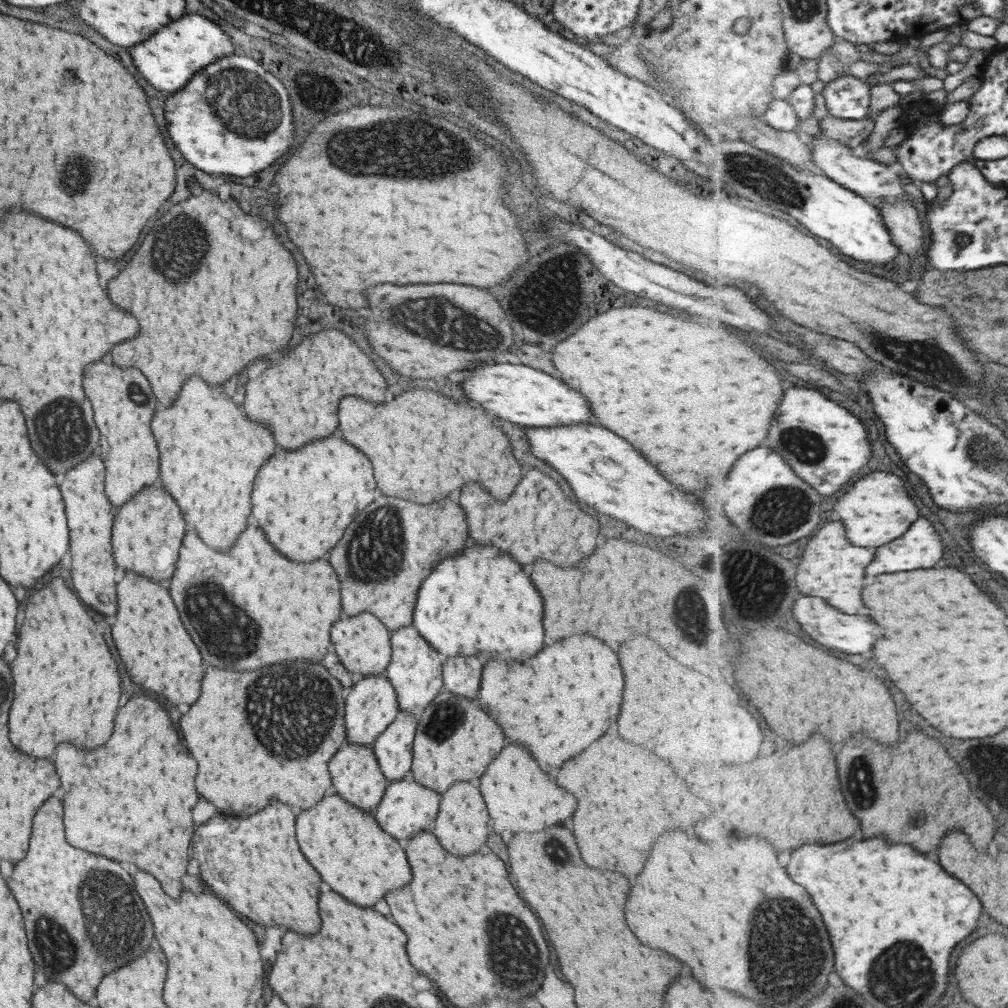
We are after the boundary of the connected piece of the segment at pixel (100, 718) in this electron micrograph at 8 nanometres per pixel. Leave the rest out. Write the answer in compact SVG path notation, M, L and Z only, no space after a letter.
M50 578L30 596L22 622L24 626L20 626L18 632L18 658L12 666L14 700L10 708L10 740L24 754L38 758L50 758L58 742L74 742L82 750L104 746L112 734L120 706L120 672L104 636L96 632L96 624L88 616L84 604L62 578Z

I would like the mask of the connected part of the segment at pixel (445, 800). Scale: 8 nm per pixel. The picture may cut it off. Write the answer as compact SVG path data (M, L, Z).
M458 782L441 796L438 818L434 822L434 836L450 854L466 856L466 854L478 852L480 846L486 842L488 820L490 820L484 798L480 796L480 790L476 786L472 786L470 782Z

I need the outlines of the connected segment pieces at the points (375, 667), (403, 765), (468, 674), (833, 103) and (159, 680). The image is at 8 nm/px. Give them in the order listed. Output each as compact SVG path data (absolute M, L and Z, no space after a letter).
M369 611L358 614L356 618L343 616L332 626L332 644L341 663L346 667L354 679L367 674L384 674L386 667L391 663L392 644L391 633L376 616Z
M399 710L394 722L373 744L380 770L387 780L402 780L411 772L413 742L418 720L406 710Z
M470 656L446 658L443 664L443 686L456 696L474 700L480 690L482 662Z
M851 74L826 84L823 95L829 113L847 120L870 119L873 108L873 85Z
M128 572L118 584L118 614L116 614L116 624L112 628L112 636L114 636L116 648L120 652L120 658L124 662L124 668L130 674L130 680L134 684L164 696L172 704L190 704L192 706L198 700L200 684L202 684L202 676L204 676L202 656L198 652L198 646L188 636L184 624L180 622L178 610L166 588L162 588L160 584L154 584L152 580L146 580L134 572Z

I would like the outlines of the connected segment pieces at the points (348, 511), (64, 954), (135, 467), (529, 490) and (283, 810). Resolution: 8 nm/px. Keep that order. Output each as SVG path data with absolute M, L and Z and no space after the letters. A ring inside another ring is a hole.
M338 434L296 452L272 456L256 476L252 516L270 538L270 544L278 546L290 560L310 562L322 558L340 542L350 522L376 500L370 460Z
M58 798L46 800L34 816L30 850L26 858L14 866L14 874L12 880L8 880L8 886L12 888L12 894L22 908L22 916L26 916L26 934L30 938L28 946L36 968L44 970L48 980L66 984L68 990L82 1002L94 998L96 988L106 974L140 958L154 940L152 920L138 892L134 890L132 876L114 860L108 860L104 856L92 856L84 850L72 848L66 842L62 826L62 802Z
M98 362L98 364L90 364L84 372L84 392L92 402L94 420L96 426L100 428L102 460L106 464L106 486L108 486L106 494L108 500L114 502L112 504L114 508L122 506L124 502L134 498L140 490L144 490L146 486L158 480L158 448L150 430L150 422L156 406L154 394L140 370L120 368L120 372L116 372L116 368L118 366ZM134 384L140 384L142 392L146 395L132 394Z
M530 470L526 478L516 486L516 492L508 502L494 500L480 484L470 482L462 488L460 506L468 518L470 536L482 544L490 542L506 554L514 556L518 564L530 564L538 558L554 562L554 566L574 566L576 560L588 558L596 548L598 520L582 512L566 494L560 490L556 480L544 476L540 470ZM506 548L528 548L528 550L506 550Z
M270 804L264 810L252 814L252 818L228 818L216 816L210 822L198 826L194 832L192 848L200 866L200 878L208 884L212 894L218 894L234 912L260 926L286 926L300 934L316 934L320 930L318 916L318 888L320 876L306 862L296 842L296 816L286 804Z

